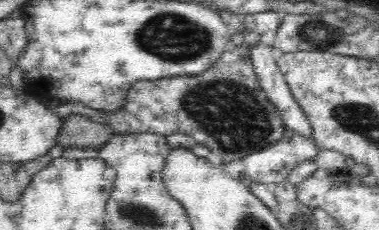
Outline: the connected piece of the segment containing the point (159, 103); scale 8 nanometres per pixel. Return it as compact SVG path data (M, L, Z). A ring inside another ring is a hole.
M246 40L237 46L229 46L219 57L212 69L204 71L202 75L194 77L174 77L157 79L154 81L140 81L134 83L128 91L128 103L122 111L107 113L109 127L114 133L136 135L138 133L153 133L162 137L181 133L191 137L194 142L210 148L214 155L220 157L222 166L241 159L244 155L262 151L278 141L284 139L286 131L284 122L278 114L274 104L266 97L260 80L256 76L252 64L251 45L253 42Z

